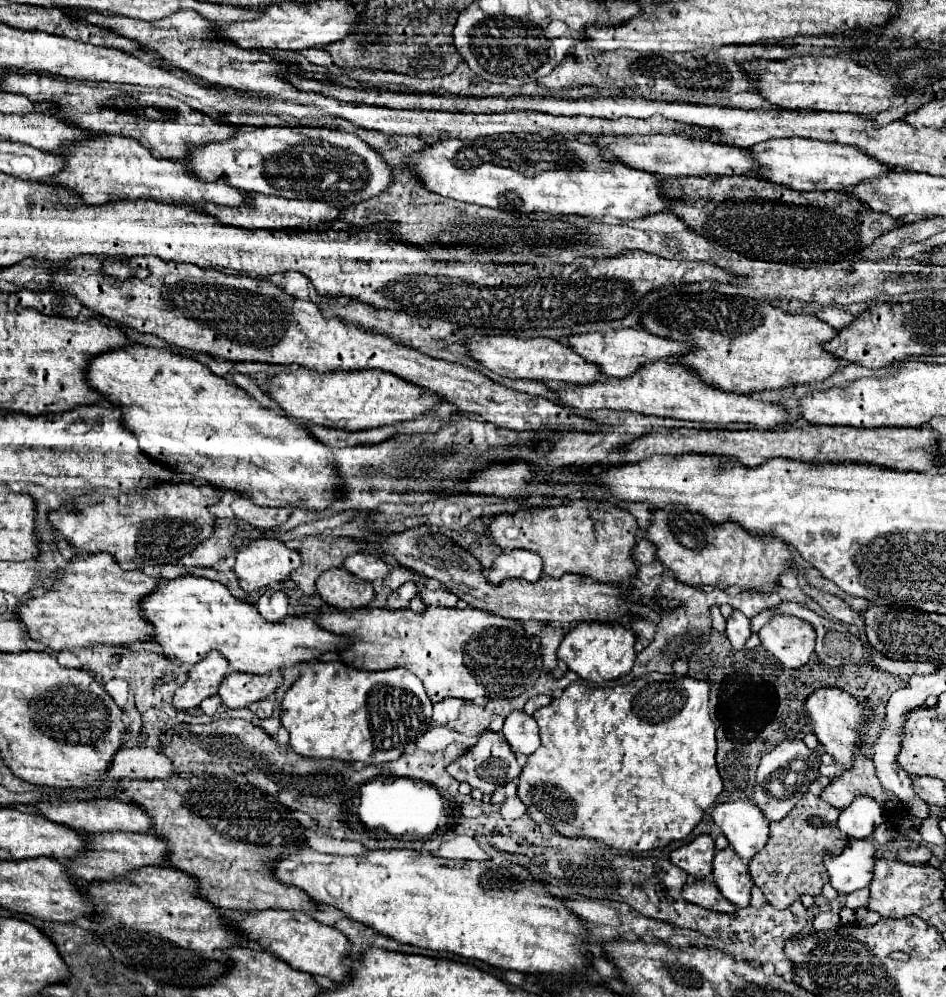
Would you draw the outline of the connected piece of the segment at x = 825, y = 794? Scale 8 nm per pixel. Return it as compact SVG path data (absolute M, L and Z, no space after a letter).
M854 753L854 765L830 781L830 785L822 791L822 799L838 809L844 809L858 795L870 795L888 807L896 807L898 803L896 797L880 785L872 759L862 753Z

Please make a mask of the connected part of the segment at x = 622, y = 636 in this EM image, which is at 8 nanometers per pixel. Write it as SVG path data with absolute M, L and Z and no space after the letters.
M582 621L564 635L564 641L558 649L558 657L562 661L566 661L568 669L578 673L582 679L602 685L606 681L612 681L612 679L632 671L632 667L636 663L634 643L636 643L634 631L622 627L620 623L618 625L602 625L600 621L592 621L592 623Z

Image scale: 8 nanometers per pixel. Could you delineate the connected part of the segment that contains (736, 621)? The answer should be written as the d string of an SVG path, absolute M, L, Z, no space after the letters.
M734 611L730 615L730 619L726 619L726 635L730 639L730 643L734 645L734 649L742 649L746 639L750 637L750 619L740 613L740 611Z

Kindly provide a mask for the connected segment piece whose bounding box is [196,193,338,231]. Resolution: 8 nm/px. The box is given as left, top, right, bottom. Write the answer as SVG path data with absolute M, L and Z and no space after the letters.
M250 193L250 199L256 203L256 209L248 207L218 207L218 205L196 205L198 209L218 215L220 221L238 225L238 227L248 227L248 229L270 229L270 231L280 231L280 229L300 229L300 227L320 227L322 221L334 221L338 217L338 207L332 207L328 203L320 201L300 201L300 199L282 199L282 197L266 197L258 193Z

